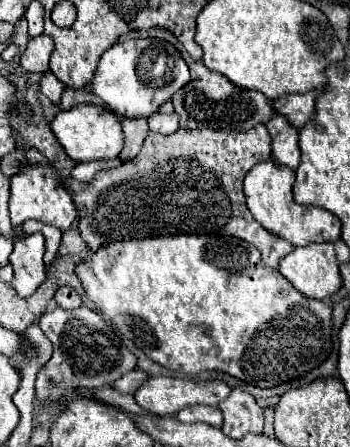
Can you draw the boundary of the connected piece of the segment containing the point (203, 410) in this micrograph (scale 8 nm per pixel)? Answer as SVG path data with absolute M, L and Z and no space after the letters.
M191 405L191 407L185 407L177 413L177 419L181 423L187 423L187 421L215 421L219 423L217 427L221 427L221 411L217 407L209 407L209 405Z

